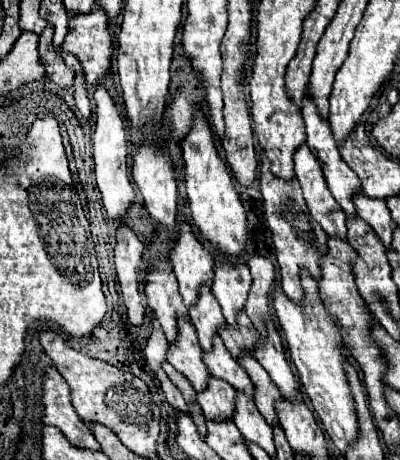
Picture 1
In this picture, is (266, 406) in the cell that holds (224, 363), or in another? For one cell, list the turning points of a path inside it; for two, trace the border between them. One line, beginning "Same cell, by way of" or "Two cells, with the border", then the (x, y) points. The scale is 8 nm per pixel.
Two cells, with the border (238, 360), (239, 365), (243, 367), (244, 372), (247, 372), (253, 384), (254, 397), (252, 398)

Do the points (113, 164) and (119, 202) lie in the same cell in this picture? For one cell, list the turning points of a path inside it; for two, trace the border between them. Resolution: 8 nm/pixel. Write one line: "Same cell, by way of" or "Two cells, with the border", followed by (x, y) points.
Same cell, by way of (111, 184)

